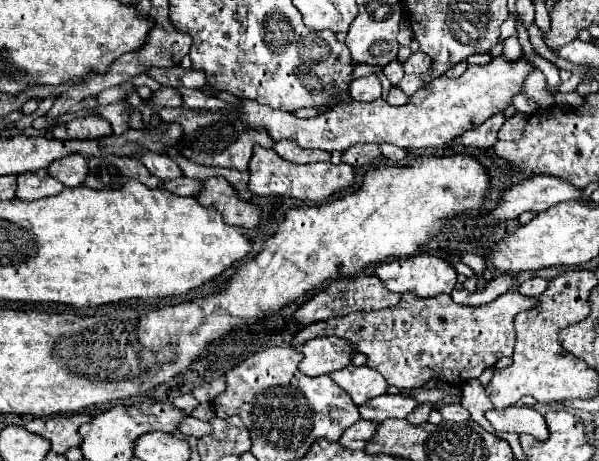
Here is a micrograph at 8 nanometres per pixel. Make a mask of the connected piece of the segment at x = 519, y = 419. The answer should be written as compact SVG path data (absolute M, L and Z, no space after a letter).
M506 407L502 411L492 409L492 411L486 413L486 419L492 423L492 427L496 431L518 433L518 435L528 433L528 435L534 435L540 441L548 439L546 421L532 407Z

